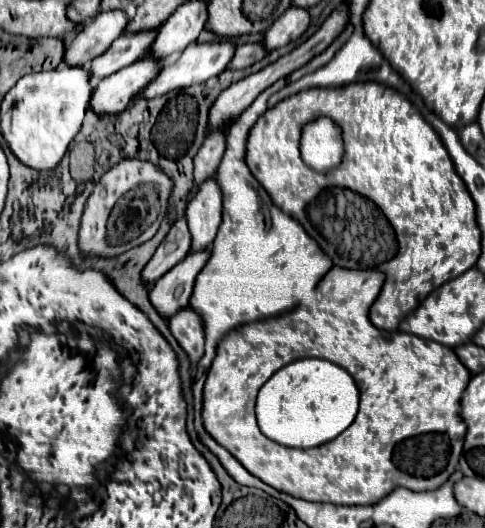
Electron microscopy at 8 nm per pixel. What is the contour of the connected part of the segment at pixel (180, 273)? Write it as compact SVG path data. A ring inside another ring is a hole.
M202 250L198 254L186 256L178 266L166 272L150 290L150 302L166 320L188 306L192 296L194 280L198 272L204 268L210 250Z

